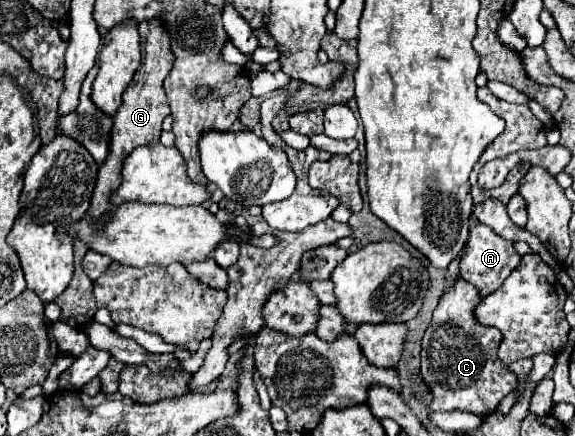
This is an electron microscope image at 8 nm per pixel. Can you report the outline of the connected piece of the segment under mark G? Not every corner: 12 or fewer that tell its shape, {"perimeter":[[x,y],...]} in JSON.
{"perimeter":[[166,22],[138,26],[142,62],[114,114],[90,214],[112,208],[122,160],[156,144],[174,66]]}

